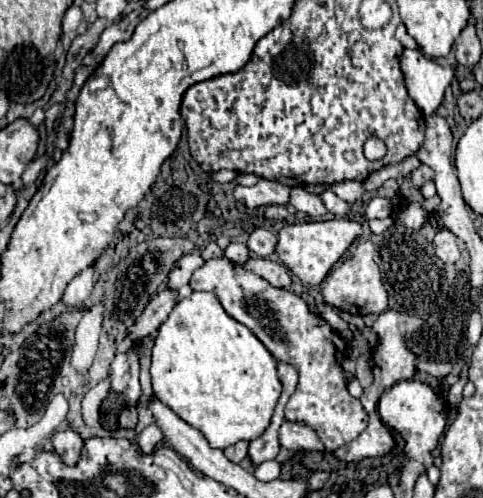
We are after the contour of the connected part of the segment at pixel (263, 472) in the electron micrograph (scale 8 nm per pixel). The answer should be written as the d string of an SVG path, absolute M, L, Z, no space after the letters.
M275 459L267 460L261 463L255 469L255 477L263 482L269 482L274 479L279 478L281 473L281 464L278 463Z

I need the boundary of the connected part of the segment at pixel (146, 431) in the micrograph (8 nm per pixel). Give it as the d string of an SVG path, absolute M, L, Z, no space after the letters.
M155 424L143 428L143 430L139 432L139 436L137 436L137 444L139 444L139 448L141 448L145 454L151 454L151 452L157 448L159 442L163 442L163 434L159 432L159 428L157 428Z

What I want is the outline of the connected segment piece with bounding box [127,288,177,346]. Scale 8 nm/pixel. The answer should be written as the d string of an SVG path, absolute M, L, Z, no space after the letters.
M161 290L155 294L155 298L145 306L145 310L139 314L139 318L135 320L133 326L127 328L131 342L137 346L141 344L141 340L145 340L153 330L157 330L161 326L161 322L167 320L169 312L173 310L177 302L177 290Z

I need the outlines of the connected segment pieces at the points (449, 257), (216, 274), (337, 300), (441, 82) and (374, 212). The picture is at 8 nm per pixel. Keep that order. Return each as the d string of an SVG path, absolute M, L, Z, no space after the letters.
M441 228L433 240L435 254L445 262L445 264L455 264L459 260L459 248L457 248L457 236L449 232L447 228Z
M227 256L207 260L201 268L197 268L193 272L189 284L193 290L213 292L219 298L225 312L229 316L233 316L235 320L239 320L241 324L245 324L247 328L251 328L251 332L255 332L255 336L259 336L259 340L267 346L267 350L275 356L275 360L285 360L285 362L291 360L299 368L297 388L285 406L285 418L287 420L295 420L295 422L303 422L303 424L313 426L317 436L323 438L327 452L333 452L335 448L347 444L349 440L359 436L359 432L363 432L363 428L367 426L367 416L363 412L361 402L349 394L347 380L345 380L343 368L341 368L343 360L347 358L347 342L337 332L333 332L331 326L321 316L311 314L307 304L299 296L295 296L289 290L273 288L271 284L267 284L267 280L263 280L257 274L245 270L243 266L237 266L235 262L227 260Z
M359 240L353 254L349 258L345 258L343 262L339 262L329 276L323 282L323 298L327 304L349 312L349 314L359 314L359 316L367 316L367 314L381 314L387 308L387 292L383 288L381 282L381 272L373 260L373 242L369 240Z
M405 50L401 56L401 68L409 96L419 110L429 116L443 102L445 88L455 76L456 68L443 67L433 58L427 58L421 50Z
M381 196L371 198L371 202L365 208L365 218L371 220L371 218L387 218L387 216L391 216L391 200Z

